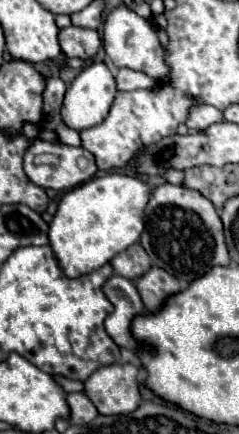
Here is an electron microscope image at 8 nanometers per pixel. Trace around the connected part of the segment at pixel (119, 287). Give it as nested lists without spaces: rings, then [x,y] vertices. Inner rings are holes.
[[[112,275],[104,285],[104,293],[110,299],[110,303],[114,305],[114,311],[104,321],[106,333],[112,337],[112,341],[118,347],[126,347],[130,351],[140,349],[142,343],[138,339],[134,339],[134,335],[130,331],[132,319],[136,315],[144,313],[142,299],[140,299],[134,283],[126,277]]]

